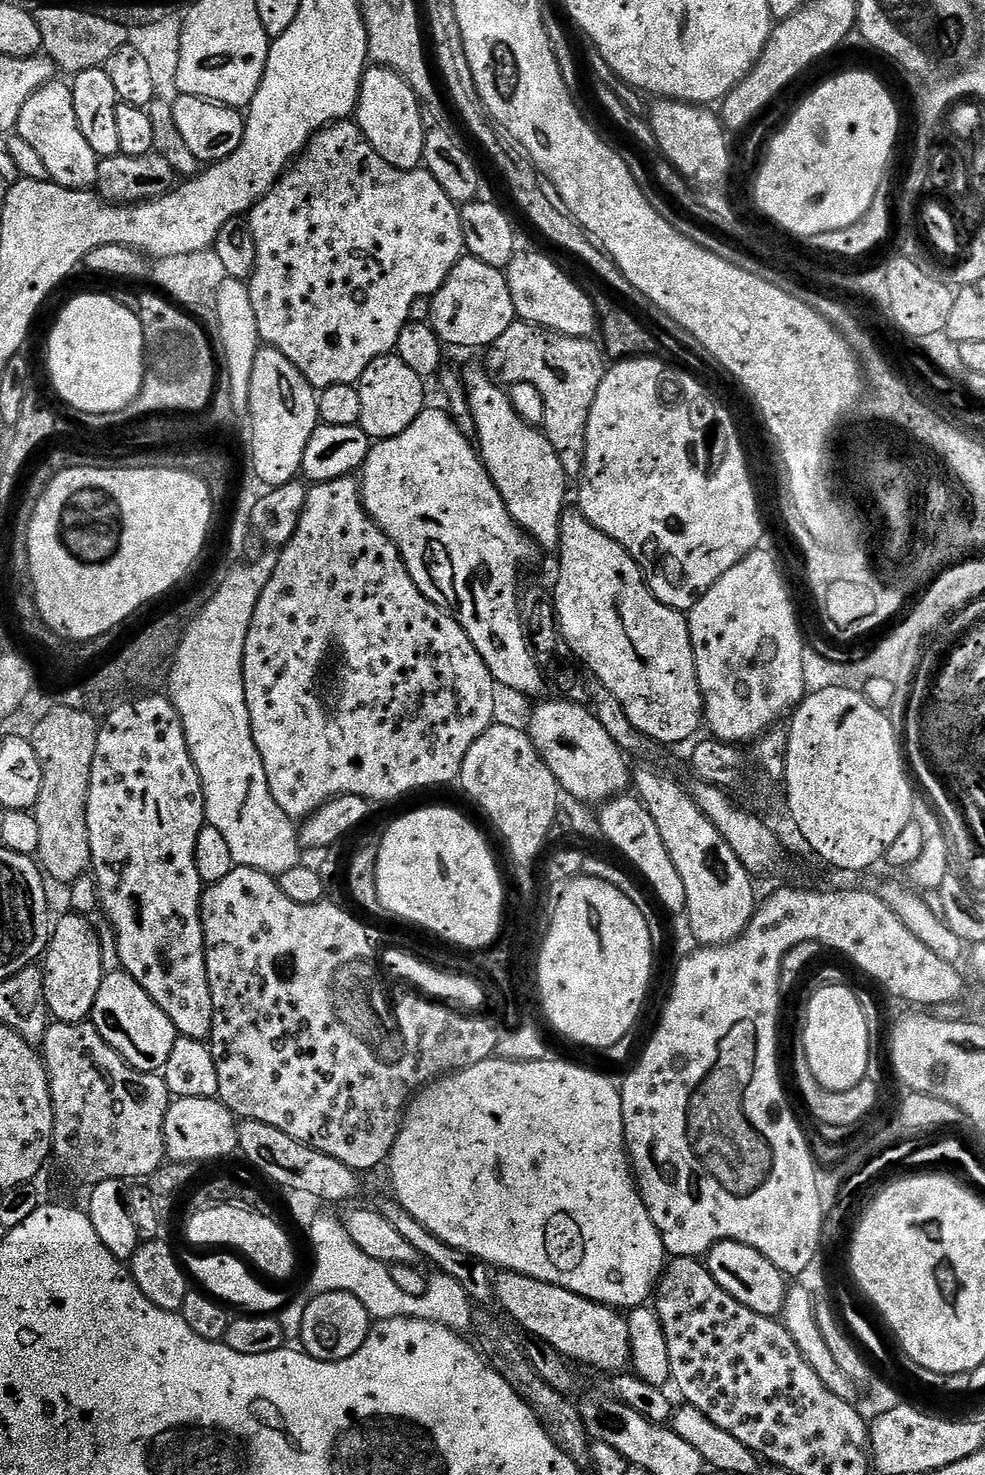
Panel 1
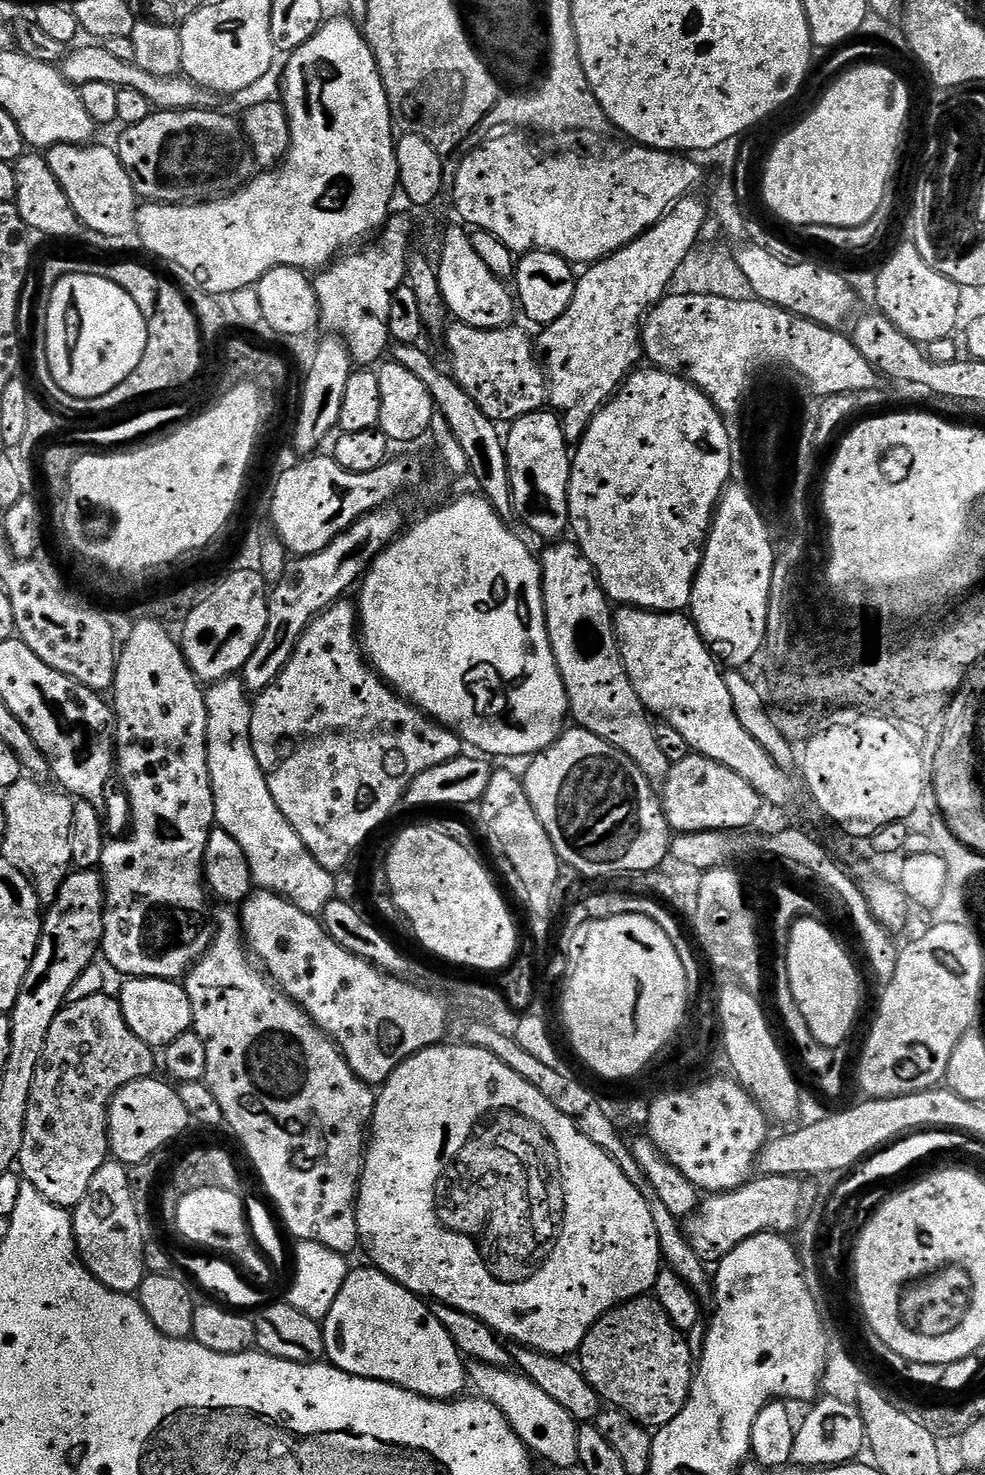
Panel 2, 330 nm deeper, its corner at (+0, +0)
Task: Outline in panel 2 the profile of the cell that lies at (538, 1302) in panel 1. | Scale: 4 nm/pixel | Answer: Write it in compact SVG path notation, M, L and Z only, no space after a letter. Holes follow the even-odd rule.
M652 1296L636 1297L596 1320L583 1339L578 1366L600 1399L622 1411L649 1430L659 1430L682 1412L692 1389L695 1361L685 1338L674 1328L660 1301Z

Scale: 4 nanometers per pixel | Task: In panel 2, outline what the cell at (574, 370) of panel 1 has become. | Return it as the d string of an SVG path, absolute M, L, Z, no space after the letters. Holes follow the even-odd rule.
M453 323L448 332L448 356L452 359L451 375L462 390L481 408L483 414L497 424L510 424L518 417L541 411L547 403L547 379L541 365L532 361L534 344L517 326L506 328L472 328L468 324Z

